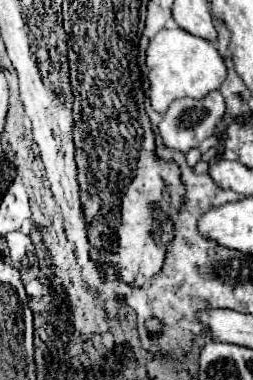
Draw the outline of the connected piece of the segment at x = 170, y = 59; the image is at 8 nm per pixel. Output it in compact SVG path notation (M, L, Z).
M180 27L162 29L148 45L146 53L148 79L150 79L150 101L152 109L166 113L170 103L182 97L204 99L210 91L220 89L226 79L226 65L214 43L196 37Z

